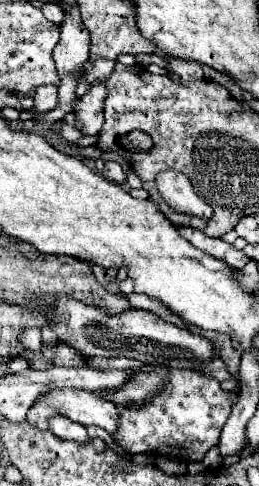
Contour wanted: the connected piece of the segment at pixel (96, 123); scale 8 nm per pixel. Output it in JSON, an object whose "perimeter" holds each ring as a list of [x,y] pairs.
{"perimeter":[[[97,81],[91,85],[91,89],[73,107],[73,111],[81,123],[83,133],[97,135],[101,131],[105,99],[107,99],[107,87],[103,81]]]}

